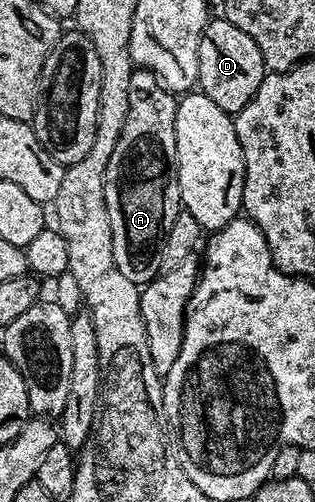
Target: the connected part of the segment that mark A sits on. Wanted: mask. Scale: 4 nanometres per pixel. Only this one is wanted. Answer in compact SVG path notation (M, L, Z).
M136 70L132 74L132 82L128 82L128 114L127 117L124 118L124 130L120 130L120 138L116 142L116 150L112 150L112 158L108 158L108 170L104 174L104 202L108 206L108 222L112 222L112 254L116 258L116 266L120 266L120 274L126 275L128 279L130 279L134 284L139 286L145 286L148 281L154 279L155 276L159 275L160 269L157 262L157 255L162 251L162 243L164 242L164 238L168 234L168 230L172 226L172 222L178 217L178 213L180 211L180 190L178 189L178 165L176 164L176 130L174 127L176 126L176 110L178 109L178 100L176 99L175 93L169 92L165 86L160 83L156 79L156 77L151 73L145 70Z

